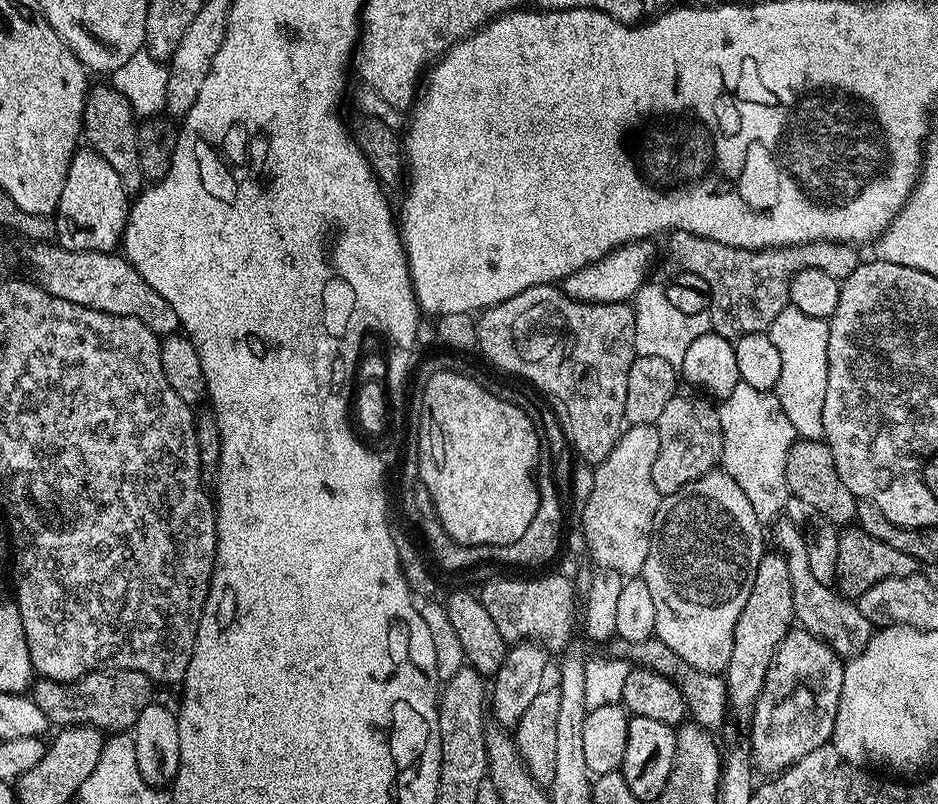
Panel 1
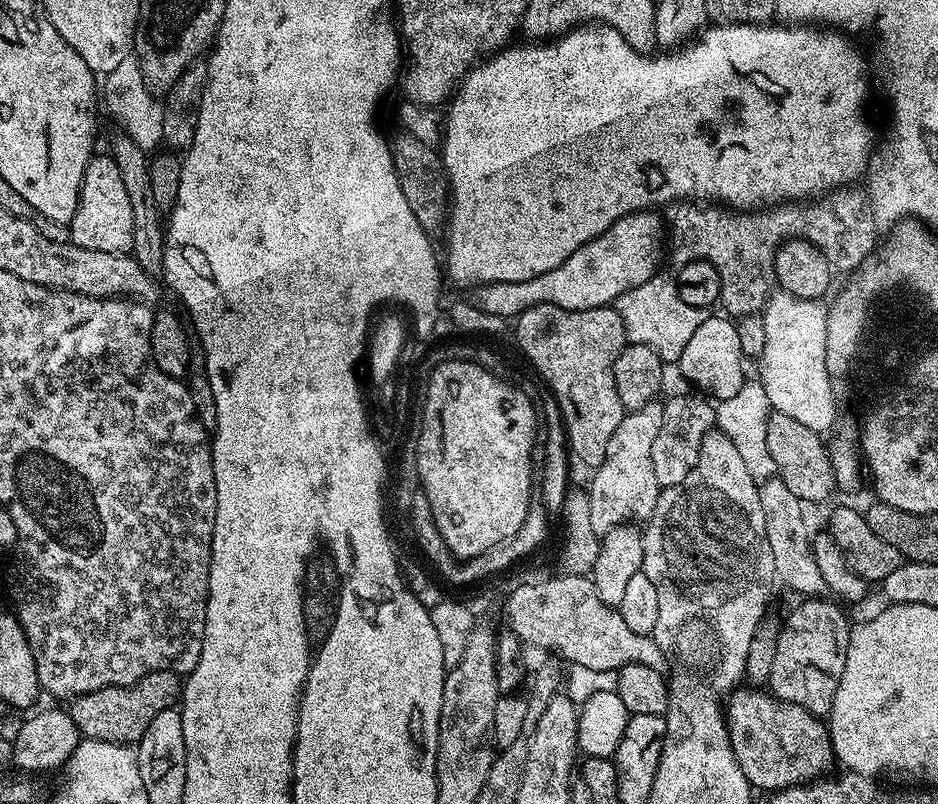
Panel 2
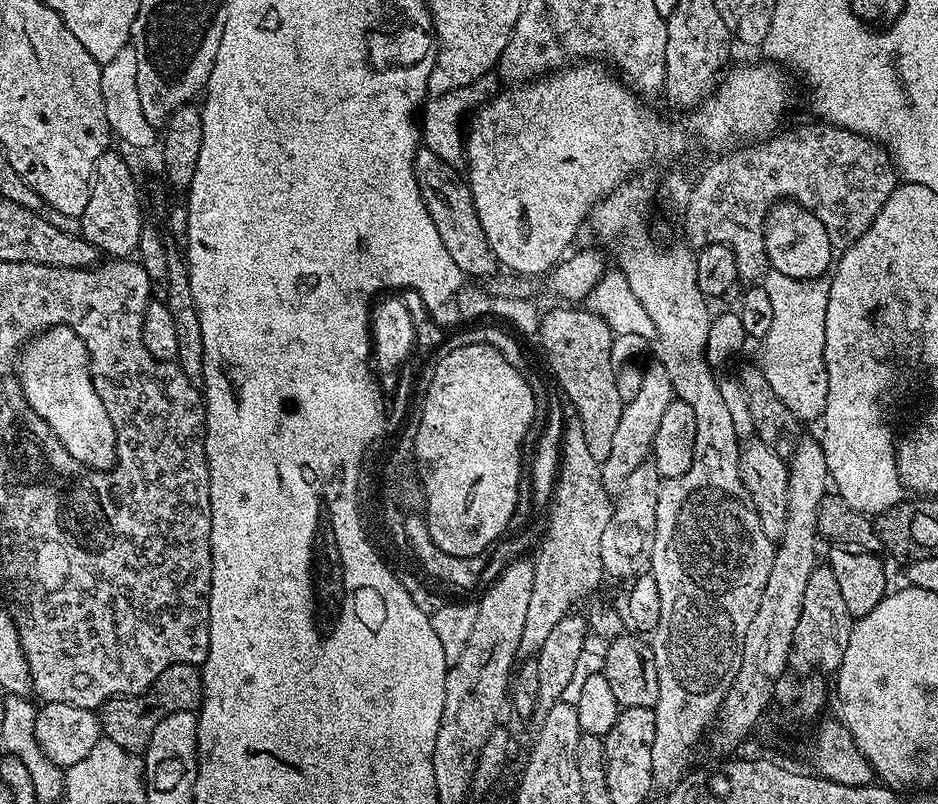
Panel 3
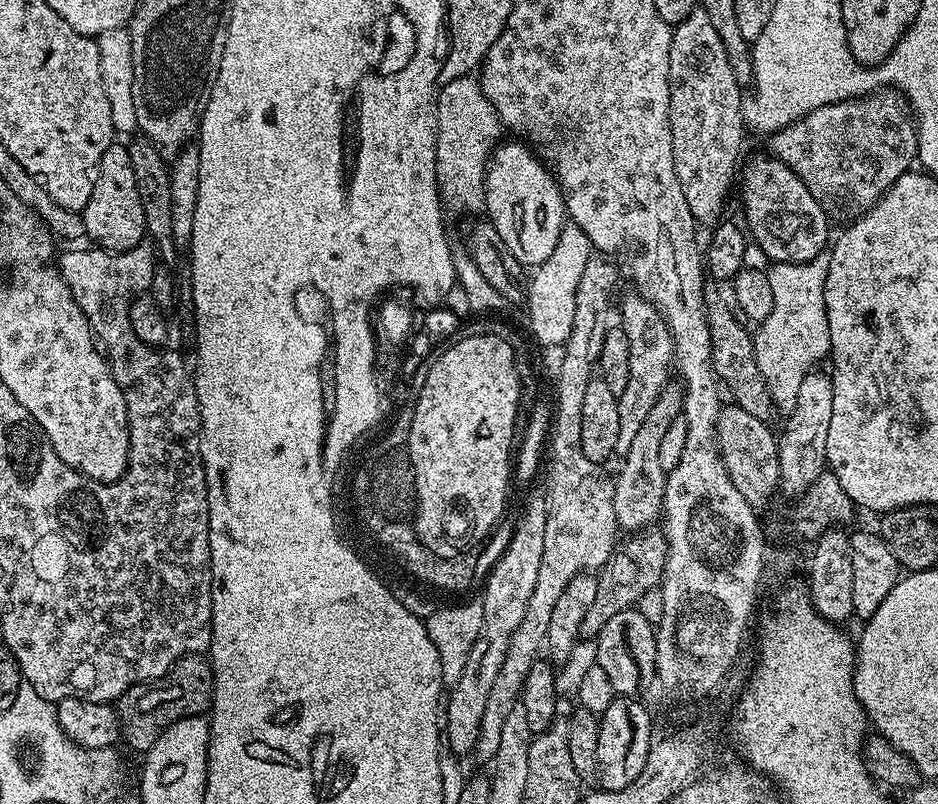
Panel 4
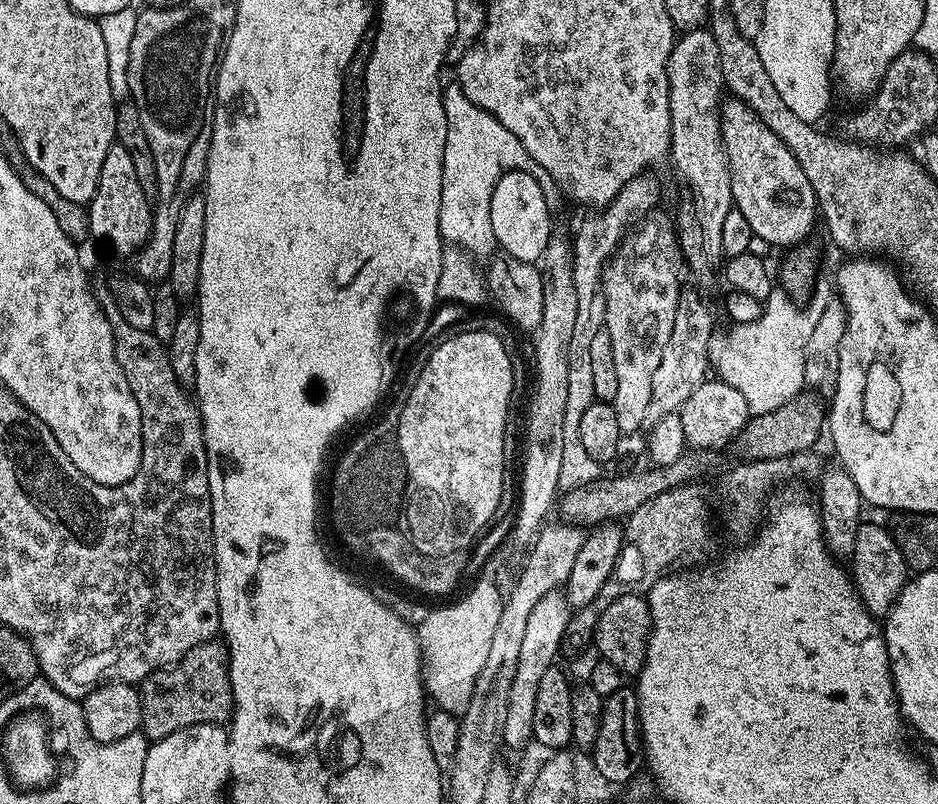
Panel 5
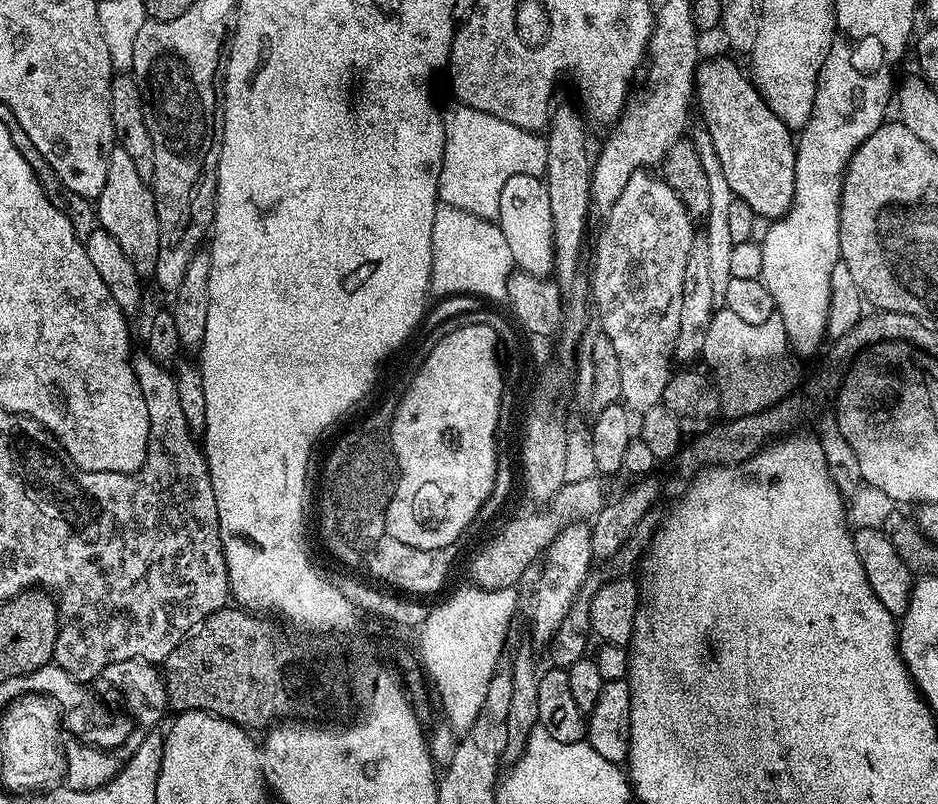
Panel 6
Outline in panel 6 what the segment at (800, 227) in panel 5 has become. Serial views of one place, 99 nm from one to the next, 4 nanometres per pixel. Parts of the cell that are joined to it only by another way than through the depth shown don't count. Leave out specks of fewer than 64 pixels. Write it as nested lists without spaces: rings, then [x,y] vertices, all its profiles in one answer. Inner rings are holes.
[[[724,56],[703,60],[694,68],[694,100],[698,108],[700,104],[701,121],[714,142],[722,174],[726,174],[735,199],[746,202],[757,217],[765,216],[765,221],[778,220],[792,202],[796,165],[793,133],[734,61]]]

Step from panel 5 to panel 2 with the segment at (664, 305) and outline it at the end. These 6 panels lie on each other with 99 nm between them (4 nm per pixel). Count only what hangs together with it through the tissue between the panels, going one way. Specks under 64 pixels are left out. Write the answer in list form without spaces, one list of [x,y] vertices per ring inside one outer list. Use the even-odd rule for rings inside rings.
[[[654,399],[642,410],[627,413],[618,422],[610,446],[606,446],[606,458],[602,466],[592,473],[592,485],[586,488],[590,498],[590,526],[598,534],[614,530],[620,524],[629,522],[647,522],[652,517],[654,506],[661,494],[658,478],[654,478],[654,462],[650,453],[654,451],[654,438],[658,438],[658,429],[662,426],[663,403]]]

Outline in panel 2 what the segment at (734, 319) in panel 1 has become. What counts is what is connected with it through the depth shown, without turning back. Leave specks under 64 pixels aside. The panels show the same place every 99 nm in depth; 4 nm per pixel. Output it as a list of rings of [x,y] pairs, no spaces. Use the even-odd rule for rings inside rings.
[[[836,190],[815,201],[816,208],[808,206],[776,206],[768,210],[725,210],[720,206],[705,206],[700,202],[684,202],[672,216],[670,222],[670,254],[673,265],[689,264],[695,260],[710,262],[718,270],[720,279],[719,303],[724,304],[723,311],[729,317],[755,316],[768,303],[768,297],[774,288],[774,261],[776,250],[781,244],[793,239],[809,240],[817,244],[822,254],[837,273],[851,274],[860,267],[867,256],[878,247],[878,229],[871,207],[864,208],[866,196],[863,191]]]

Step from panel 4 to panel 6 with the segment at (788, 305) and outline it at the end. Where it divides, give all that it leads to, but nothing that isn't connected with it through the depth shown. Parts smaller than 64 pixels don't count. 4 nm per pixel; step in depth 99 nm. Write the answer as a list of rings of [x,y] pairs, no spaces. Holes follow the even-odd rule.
[[[721,307],[715,313],[708,327],[706,342],[702,360],[712,367],[711,375],[714,377],[715,387],[718,389],[718,404],[721,409],[728,411],[729,417],[750,416],[755,412],[761,412],[764,408],[770,408],[777,400],[785,395],[784,387],[788,384],[788,356],[790,357],[790,345],[786,326],[779,314],[775,314],[762,325],[751,325],[742,322],[738,315],[728,307]]]

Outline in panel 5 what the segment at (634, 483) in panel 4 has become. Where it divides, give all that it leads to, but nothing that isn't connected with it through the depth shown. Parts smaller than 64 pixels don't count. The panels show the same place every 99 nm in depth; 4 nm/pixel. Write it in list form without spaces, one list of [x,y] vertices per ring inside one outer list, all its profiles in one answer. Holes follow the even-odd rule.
[[[685,287],[681,291],[678,310],[674,310],[674,330],[670,330],[670,342],[666,342],[666,350],[662,350],[662,362],[658,362],[650,385],[650,406],[646,406],[646,421],[649,425],[679,413],[686,398],[690,398],[690,394],[698,390],[698,386],[704,383],[710,372],[708,351],[714,331],[712,312],[708,309],[707,302],[699,296],[701,293],[695,287],[692,288]]]

